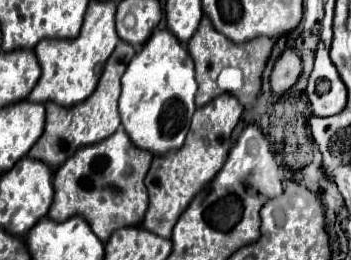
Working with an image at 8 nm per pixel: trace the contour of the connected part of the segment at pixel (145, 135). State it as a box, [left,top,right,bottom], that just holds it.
[119,30,197,154]

